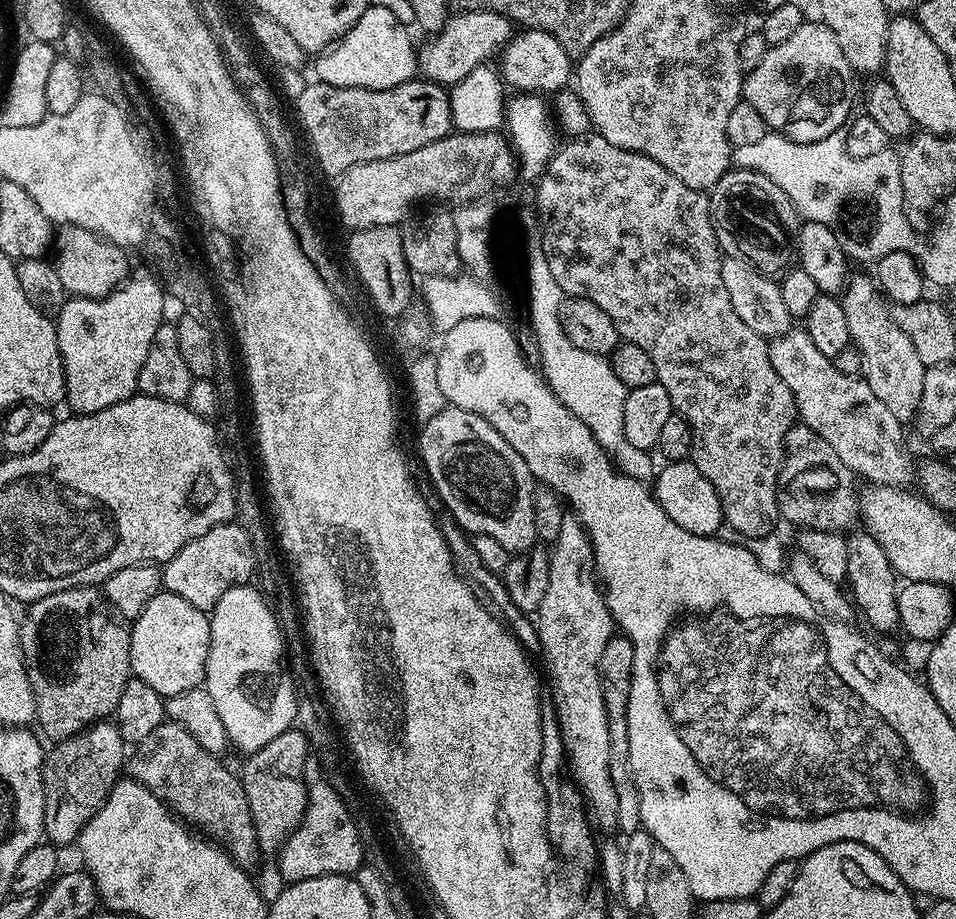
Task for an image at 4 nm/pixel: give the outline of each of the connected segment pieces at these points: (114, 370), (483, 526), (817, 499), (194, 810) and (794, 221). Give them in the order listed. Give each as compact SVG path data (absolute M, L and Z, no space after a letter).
M131 276L113 288L107 296L77 296L65 299L55 313L56 341L64 363L66 404L72 407L73 413L89 416L98 410L106 410L118 402L129 400L137 391L136 383L142 362L146 360L154 334L165 319L166 293L161 281L155 276Z
M444 407L434 418L424 422L420 430L420 460L447 515L457 521L465 533L494 538L509 554L523 554L533 547L538 540L534 526L534 481L514 446L510 446L490 422L465 408Z
M803 422L793 424L784 439L784 461L776 477L776 501L785 521L788 519L790 523L797 524L795 527L800 530L812 528L816 532L843 533L843 528L850 527L858 520L860 501L856 483L857 477L842 462L842 458L834 454L834 446L830 446L826 438L814 434L814 430L810 430L810 426Z
M163 722L131 749L126 768L132 771L131 779L135 783L149 788L181 821L201 824L209 837L217 836L212 838L219 841L237 864L249 866L255 862L256 852L261 851L260 841L256 838L256 827L240 777L220 759L198 744L181 724Z
M745 168L729 170L710 190L708 217L712 219L721 253L746 262L763 276L779 278L796 260L796 235L802 223L790 198L770 178Z

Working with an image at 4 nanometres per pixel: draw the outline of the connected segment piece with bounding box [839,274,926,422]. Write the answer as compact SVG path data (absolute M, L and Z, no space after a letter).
M849 275L839 297L842 310L846 310L846 323L850 326L852 344L860 352L862 378L874 390L874 398L884 403L886 410L901 422L911 421L922 402L922 382L925 365L918 358L910 338L894 322L890 304L882 295L877 282L871 275Z

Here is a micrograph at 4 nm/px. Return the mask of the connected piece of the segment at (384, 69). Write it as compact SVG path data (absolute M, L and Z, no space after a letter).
M369 5L361 18L351 29L335 43L332 49L319 55L314 66L315 79L323 84L339 88L392 89L402 82L415 77L418 70L418 54L416 46L406 30L407 25L397 18L392 10L380 6Z

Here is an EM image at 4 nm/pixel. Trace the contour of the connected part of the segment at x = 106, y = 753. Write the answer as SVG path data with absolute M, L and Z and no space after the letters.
M97 722L75 732L73 736L57 739L44 758L44 836L53 845L68 844L77 839L81 827L104 804L111 789L118 783L120 768L126 764L126 741L112 722Z

